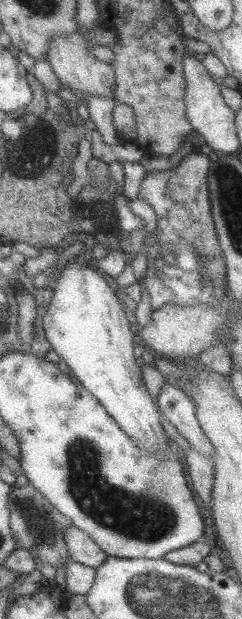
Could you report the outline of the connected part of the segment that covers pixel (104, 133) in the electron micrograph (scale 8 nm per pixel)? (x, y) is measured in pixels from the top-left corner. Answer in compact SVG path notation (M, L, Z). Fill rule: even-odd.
M87 96L86 102L81 110L92 122L103 140L103 144L107 146L115 146L121 142L120 136L117 134L113 123L111 122L111 110L113 98L103 98L103 96Z

